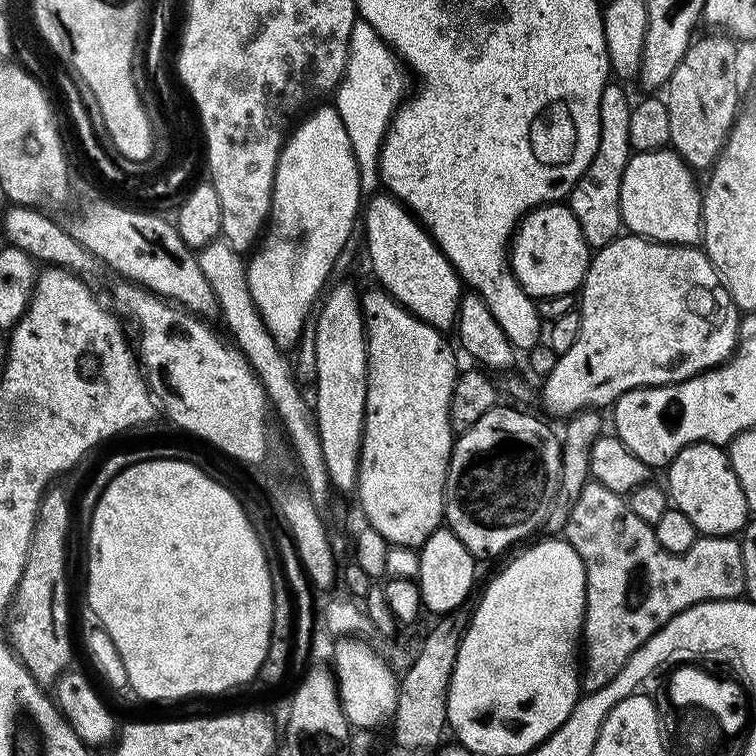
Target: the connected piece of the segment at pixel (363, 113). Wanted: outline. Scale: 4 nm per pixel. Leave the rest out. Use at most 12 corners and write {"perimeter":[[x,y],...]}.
{"perimeter":[[367,22],[350,30],[334,107],[350,134],[360,191],[409,77]]}

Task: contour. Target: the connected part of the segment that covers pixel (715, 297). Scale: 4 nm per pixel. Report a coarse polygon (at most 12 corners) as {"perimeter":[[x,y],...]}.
{"perimeter":[[696,246],[589,259],[545,410],[727,362],[741,313]]}

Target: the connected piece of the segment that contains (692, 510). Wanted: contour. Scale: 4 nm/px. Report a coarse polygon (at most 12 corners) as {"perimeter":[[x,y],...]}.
{"perimeter":[[721,445],[667,465],[671,503],[697,533],[730,537],[750,519]]}

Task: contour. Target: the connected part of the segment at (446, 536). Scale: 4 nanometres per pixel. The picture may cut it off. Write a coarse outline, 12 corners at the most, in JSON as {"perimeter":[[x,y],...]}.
{"perimeter":[[447,526],[420,545],[414,579],[437,617],[461,611],[477,557]]}

